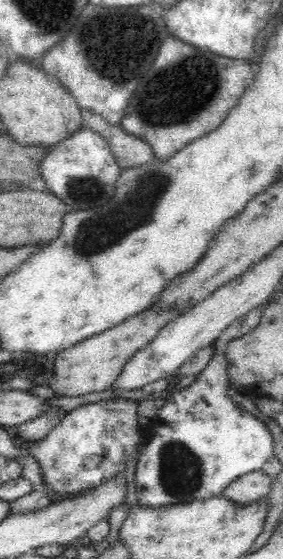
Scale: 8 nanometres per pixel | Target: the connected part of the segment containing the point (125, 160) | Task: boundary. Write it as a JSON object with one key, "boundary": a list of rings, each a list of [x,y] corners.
{"boundary":[[[81,111],[84,126],[102,135],[122,169],[137,167],[153,161],[153,148],[145,140],[126,132],[121,126],[110,125],[99,114]]]}

